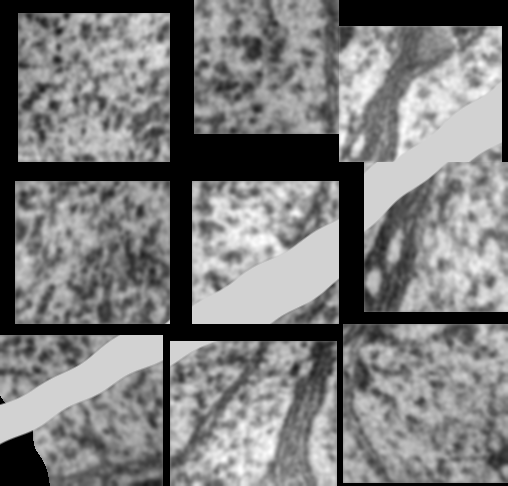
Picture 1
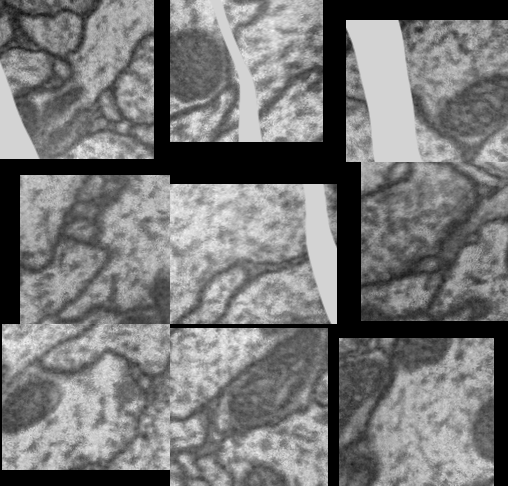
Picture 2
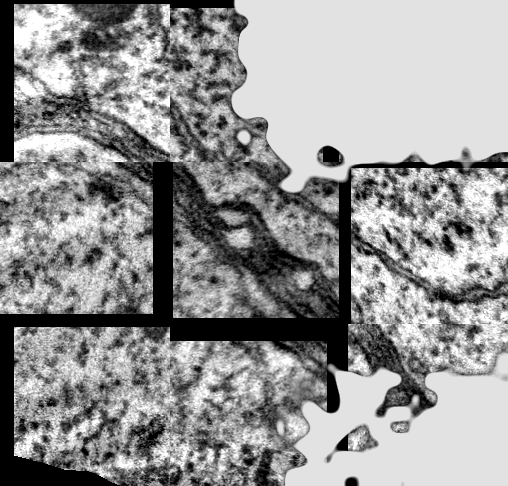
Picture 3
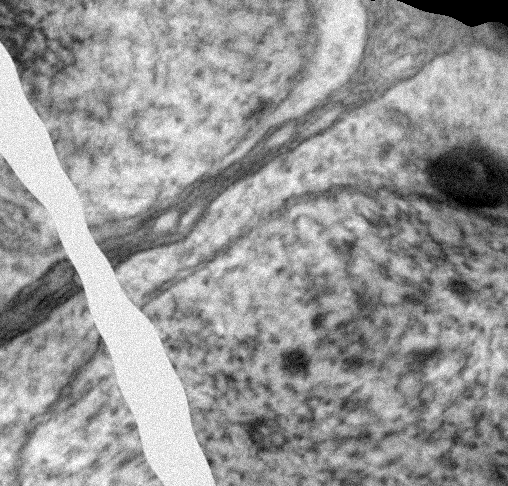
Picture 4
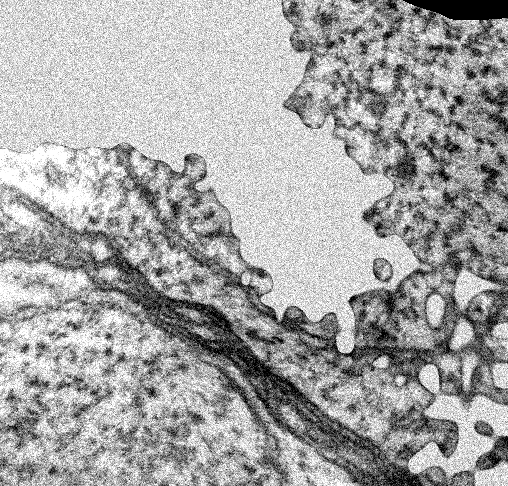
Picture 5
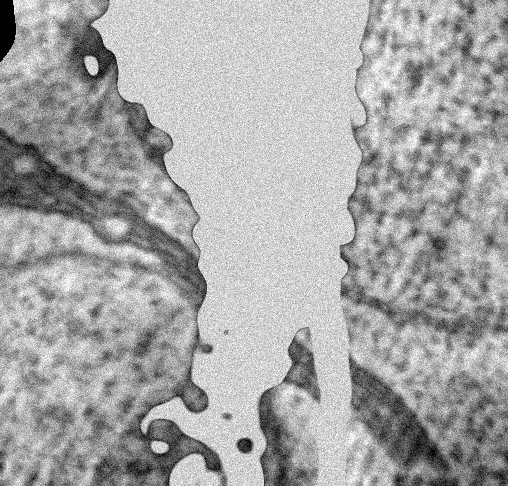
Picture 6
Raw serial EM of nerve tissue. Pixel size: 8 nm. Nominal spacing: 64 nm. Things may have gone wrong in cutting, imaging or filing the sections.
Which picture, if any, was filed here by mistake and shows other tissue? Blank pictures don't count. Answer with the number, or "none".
2

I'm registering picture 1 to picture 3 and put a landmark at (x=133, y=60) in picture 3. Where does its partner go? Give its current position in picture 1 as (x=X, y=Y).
(x=221, y=458)

